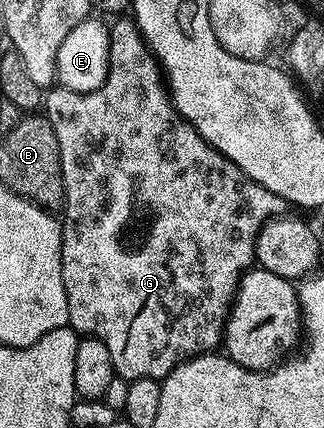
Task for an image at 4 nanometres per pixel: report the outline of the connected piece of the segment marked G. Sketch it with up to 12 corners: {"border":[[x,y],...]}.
{"border":[[131,18],[49,90],[68,326],[119,378],[215,352],[282,197]]}

